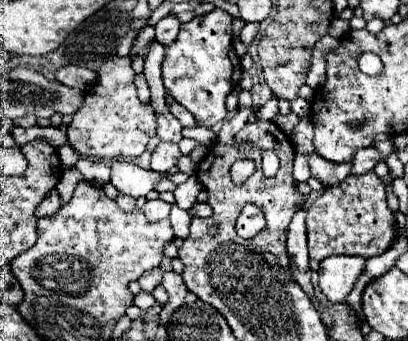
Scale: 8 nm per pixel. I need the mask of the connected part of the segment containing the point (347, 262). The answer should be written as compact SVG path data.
M329 256L321 260L319 288L331 304L345 302L353 284L365 270L363 256Z

